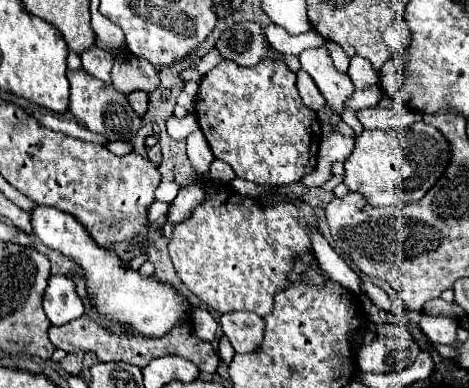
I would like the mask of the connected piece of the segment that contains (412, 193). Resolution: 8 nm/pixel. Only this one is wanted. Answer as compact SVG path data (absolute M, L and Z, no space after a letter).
M416 122L408 130L364 130L356 138L356 148L344 162L344 184L352 192L360 192L374 206L408 204L424 198L436 184L450 162L450 144L438 128Z

